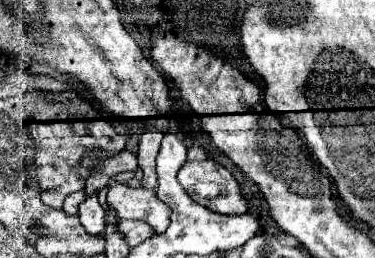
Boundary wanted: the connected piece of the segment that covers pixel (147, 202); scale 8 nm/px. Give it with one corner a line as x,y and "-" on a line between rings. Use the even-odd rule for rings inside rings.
113,184
107,194
107,204
113,206
119,218
137,218
149,222
157,234
167,230
171,210
163,204
155,190
129,188
127,184

